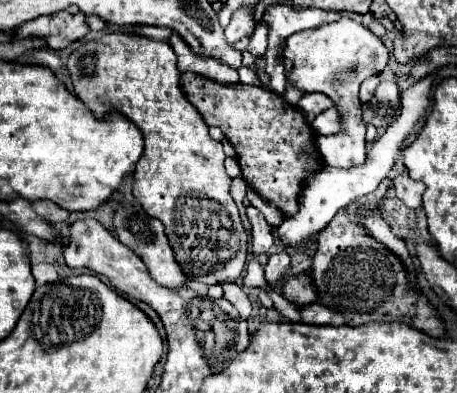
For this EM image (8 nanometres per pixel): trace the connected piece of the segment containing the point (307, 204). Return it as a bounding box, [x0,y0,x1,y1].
[277,75,435,251]

